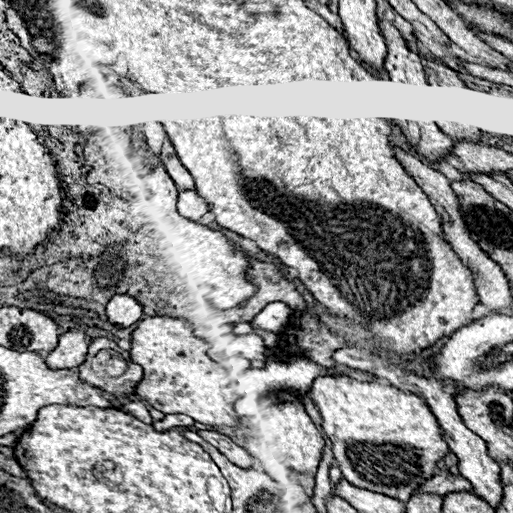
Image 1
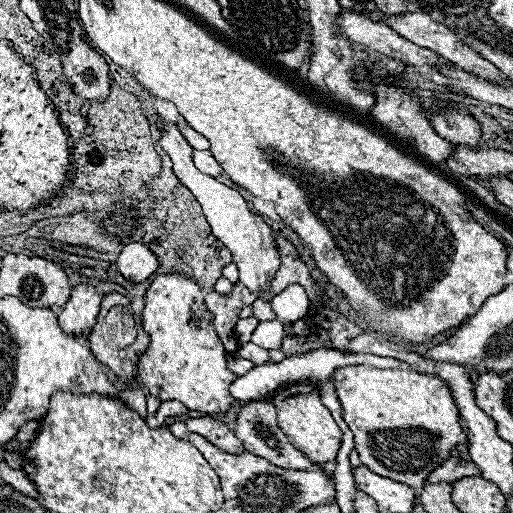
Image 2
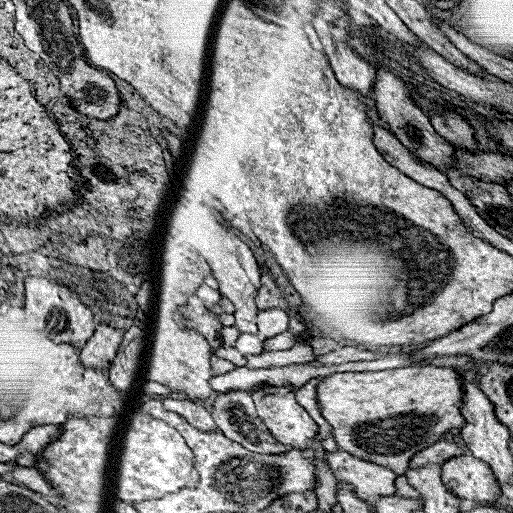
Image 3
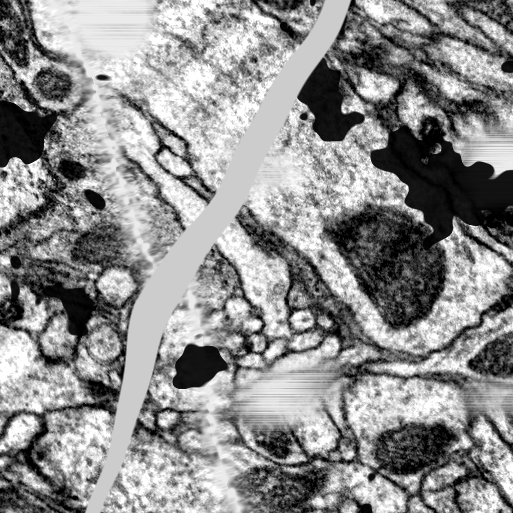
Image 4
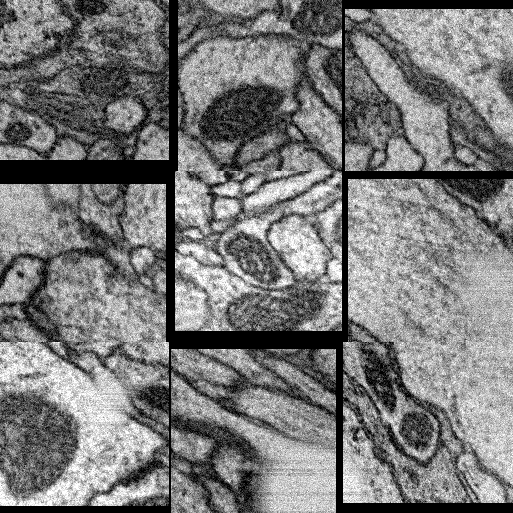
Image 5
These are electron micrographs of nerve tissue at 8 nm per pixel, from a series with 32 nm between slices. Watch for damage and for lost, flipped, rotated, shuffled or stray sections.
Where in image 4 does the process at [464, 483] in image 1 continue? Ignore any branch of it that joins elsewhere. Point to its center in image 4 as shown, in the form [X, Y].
[437, 480]

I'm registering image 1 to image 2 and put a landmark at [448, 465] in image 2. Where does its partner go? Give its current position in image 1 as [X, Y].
[437, 480]

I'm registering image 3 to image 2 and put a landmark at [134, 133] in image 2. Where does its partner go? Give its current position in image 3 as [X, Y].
[147, 157]

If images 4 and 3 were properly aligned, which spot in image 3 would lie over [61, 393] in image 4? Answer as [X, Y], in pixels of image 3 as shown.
[89, 405]

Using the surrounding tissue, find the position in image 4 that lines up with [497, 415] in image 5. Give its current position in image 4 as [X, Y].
[141, 59]

